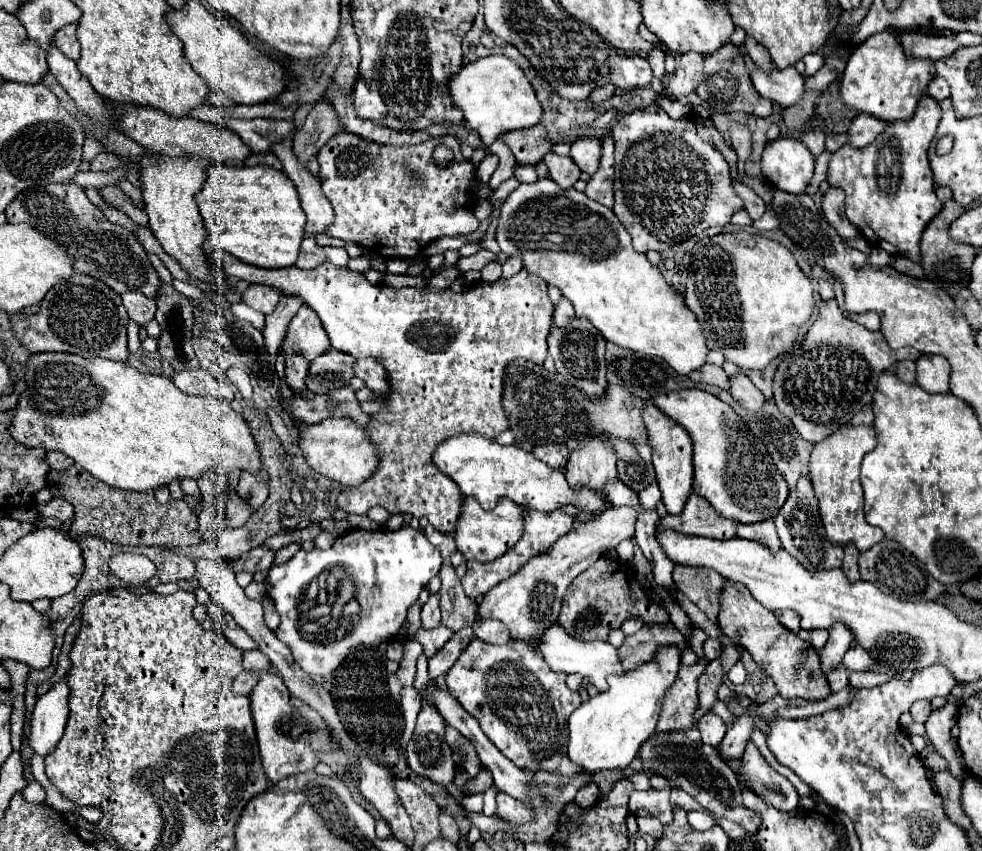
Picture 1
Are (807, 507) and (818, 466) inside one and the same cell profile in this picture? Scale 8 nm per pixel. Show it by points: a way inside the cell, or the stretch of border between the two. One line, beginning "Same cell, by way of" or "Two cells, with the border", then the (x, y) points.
Two cells, with the border (807, 468), (809, 469), (815, 496), (818, 500), (819, 514), (821, 522), (825, 526), (827, 538), (832, 543), (840, 544), (844, 547)

